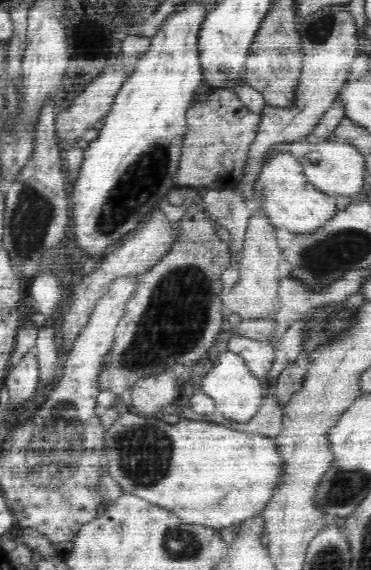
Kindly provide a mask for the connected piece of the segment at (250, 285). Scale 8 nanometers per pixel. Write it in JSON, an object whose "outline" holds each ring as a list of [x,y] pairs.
{"outline":[[[254,208],[254,213],[248,220],[241,260],[236,264],[239,271],[238,280],[229,293],[221,294],[220,299],[225,307],[231,309],[231,314],[239,314],[243,319],[266,319],[274,310],[273,304],[278,296],[279,270],[281,248],[277,243],[275,226],[269,223],[267,213],[261,208]]]}

